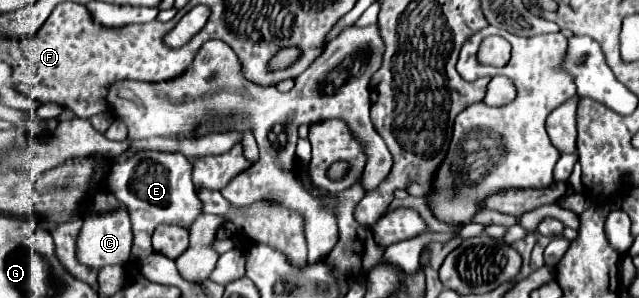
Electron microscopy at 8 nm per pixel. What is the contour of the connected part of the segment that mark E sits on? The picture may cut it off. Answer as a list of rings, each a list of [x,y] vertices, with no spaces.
[[[141,151],[133,155],[127,163],[111,167],[107,177],[109,191],[129,209],[133,223],[133,255],[131,261],[145,259],[153,253],[151,235],[157,225],[179,225],[189,229],[201,215],[201,201],[193,189],[191,181],[191,161],[181,153],[163,151]]]

